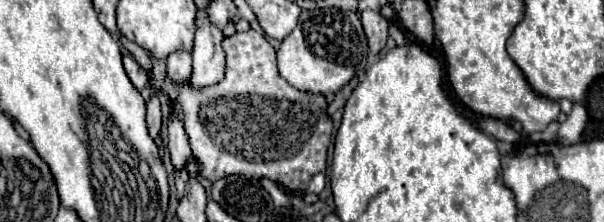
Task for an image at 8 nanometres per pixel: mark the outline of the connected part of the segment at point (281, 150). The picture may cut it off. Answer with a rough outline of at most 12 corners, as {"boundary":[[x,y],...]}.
{"boundary":[[252,28],[226,72],[162,90],[210,182],[304,190],[326,170],[326,98],[292,88]]}

